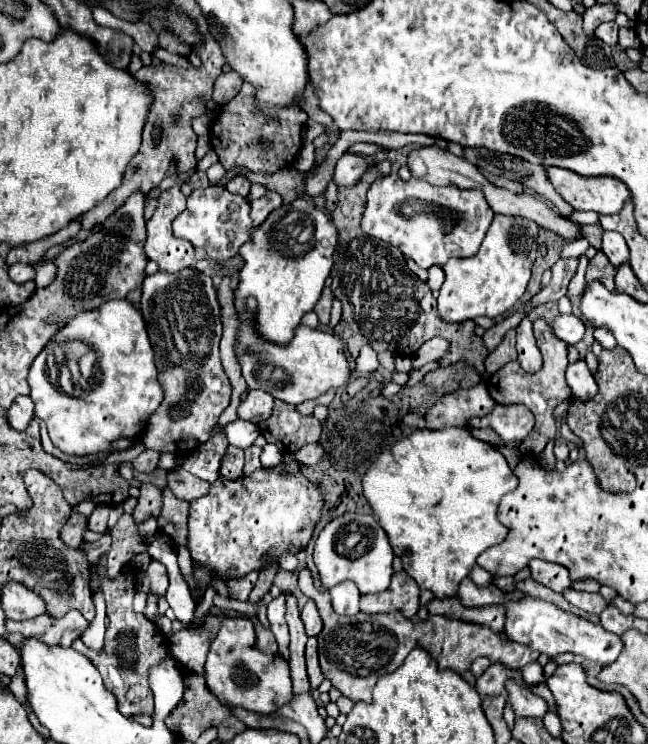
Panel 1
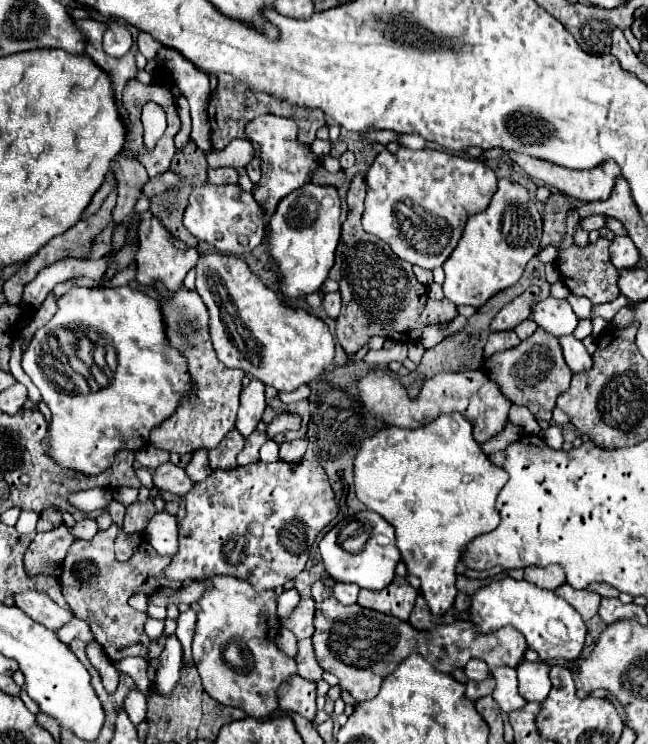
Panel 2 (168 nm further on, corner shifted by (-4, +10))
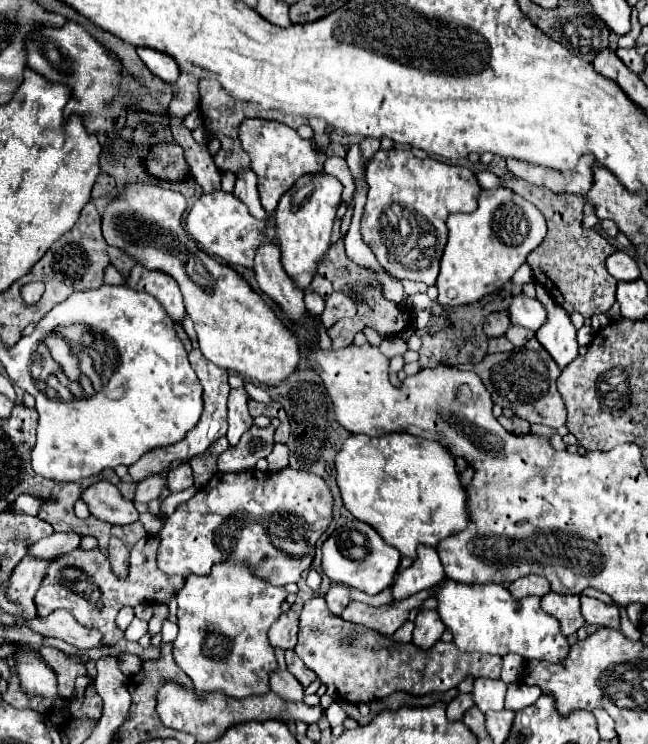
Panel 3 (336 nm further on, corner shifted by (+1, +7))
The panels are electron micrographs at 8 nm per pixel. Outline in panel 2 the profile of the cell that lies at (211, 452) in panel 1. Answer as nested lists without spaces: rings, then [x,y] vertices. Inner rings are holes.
[[[196,450],[196,454],[192,456],[192,460],[190,460],[190,464],[184,468],[186,470],[186,474],[188,474],[188,478],[196,484],[196,482],[200,482],[200,480],[204,480],[212,470],[210,470],[210,466],[208,466],[208,458],[206,458],[206,450]]]

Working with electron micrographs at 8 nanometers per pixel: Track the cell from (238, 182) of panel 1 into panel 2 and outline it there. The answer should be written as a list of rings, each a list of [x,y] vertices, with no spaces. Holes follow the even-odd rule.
[[[208,168],[208,182],[210,184],[236,184],[238,174],[234,168]]]

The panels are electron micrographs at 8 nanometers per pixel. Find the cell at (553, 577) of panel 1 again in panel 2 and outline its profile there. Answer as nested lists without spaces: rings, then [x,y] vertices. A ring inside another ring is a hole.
[[[530,566],[524,570],[524,578],[532,584],[536,584],[538,588],[544,590],[556,590],[558,586],[562,586],[566,582],[564,570],[560,566],[546,566],[546,568],[538,568],[538,566]]]

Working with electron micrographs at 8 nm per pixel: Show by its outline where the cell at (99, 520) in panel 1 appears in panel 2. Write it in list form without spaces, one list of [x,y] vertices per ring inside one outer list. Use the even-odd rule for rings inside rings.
[[[80,520],[80,522],[76,522],[72,528],[68,528],[68,530],[72,530],[72,536],[76,538],[76,540],[90,540],[96,532],[98,532],[98,528],[96,528],[96,522],[94,520]]]

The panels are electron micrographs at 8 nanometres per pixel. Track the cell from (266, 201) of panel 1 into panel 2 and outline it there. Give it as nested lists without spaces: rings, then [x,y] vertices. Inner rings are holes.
[[[272,114],[260,116],[246,124],[246,138],[260,148],[260,160],[262,160],[262,178],[254,188],[254,198],[272,216],[278,202],[286,194],[290,194],[292,190],[310,182],[320,160],[316,154],[312,154],[310,146],[306,146],[298,140],[298,126],[290,118],[272,116]]]

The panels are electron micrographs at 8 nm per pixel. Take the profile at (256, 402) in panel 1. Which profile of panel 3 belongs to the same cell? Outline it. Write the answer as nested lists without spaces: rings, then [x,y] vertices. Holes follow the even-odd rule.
[[[231,389],[231,395],[229,395],[229,431],[227,431],[229,445],[237,445],[241,435],[253,425],[253,417],[249,415],[247,401],[249,401],[249,395],[245,389]]]

